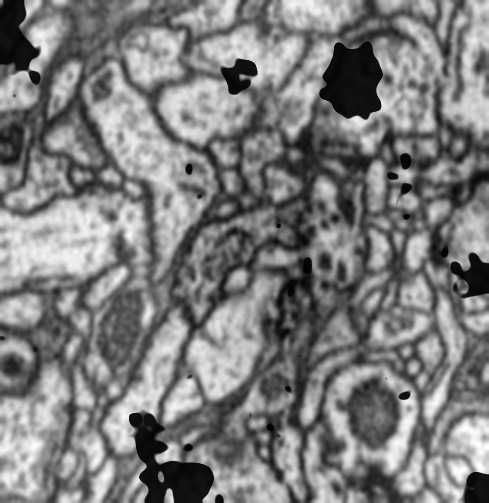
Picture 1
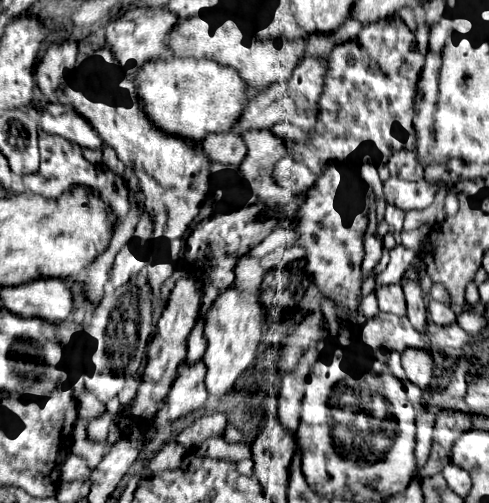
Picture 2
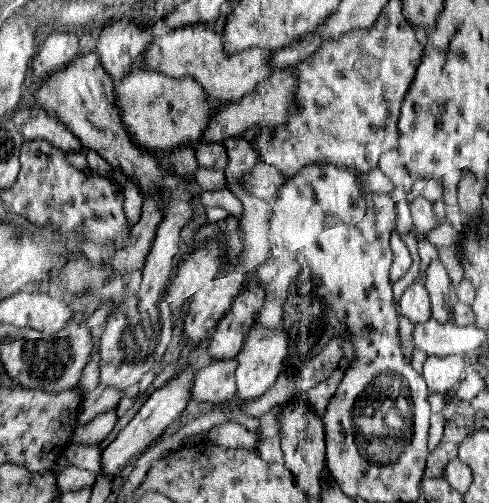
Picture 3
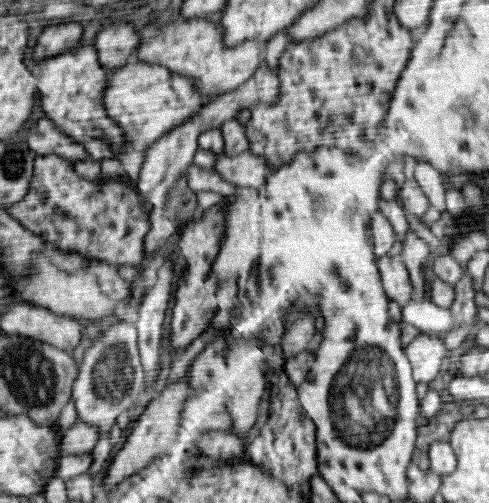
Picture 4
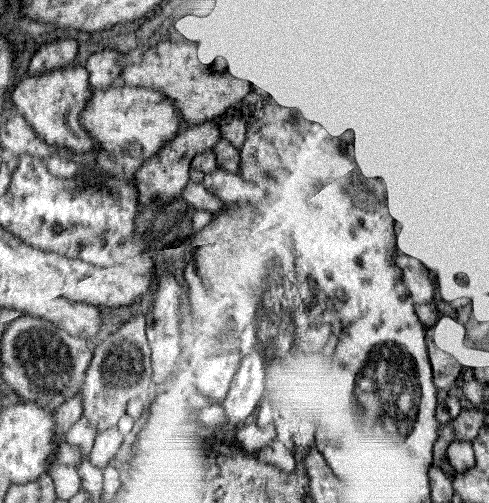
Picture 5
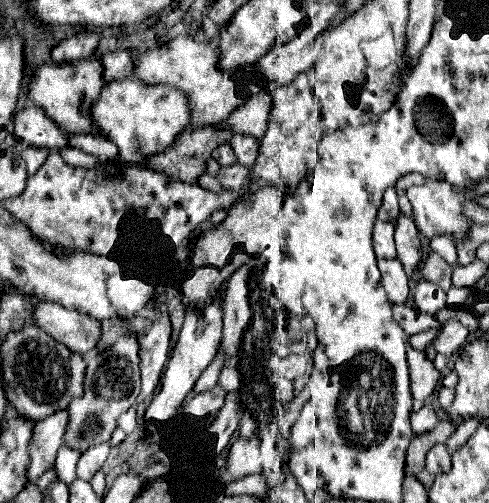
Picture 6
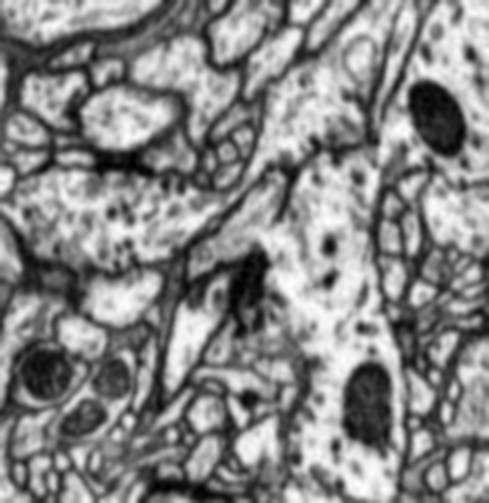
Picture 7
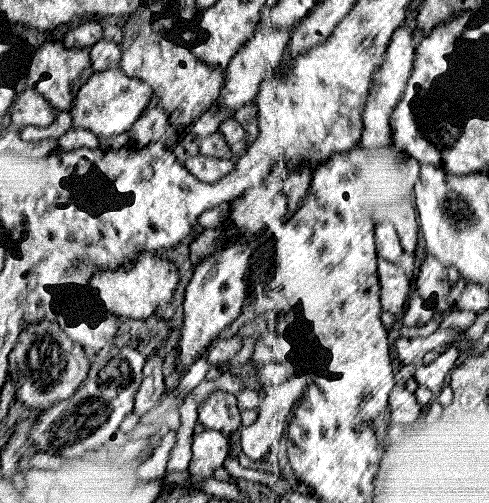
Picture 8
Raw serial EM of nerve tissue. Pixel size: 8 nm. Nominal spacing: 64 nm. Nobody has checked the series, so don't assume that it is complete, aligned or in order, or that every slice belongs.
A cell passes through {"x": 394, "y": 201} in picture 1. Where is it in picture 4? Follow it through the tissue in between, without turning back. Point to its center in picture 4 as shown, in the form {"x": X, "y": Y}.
{"x": 416, "y": 201}

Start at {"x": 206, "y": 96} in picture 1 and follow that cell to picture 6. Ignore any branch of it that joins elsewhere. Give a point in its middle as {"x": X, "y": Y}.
{"x": 143, "y": 121}

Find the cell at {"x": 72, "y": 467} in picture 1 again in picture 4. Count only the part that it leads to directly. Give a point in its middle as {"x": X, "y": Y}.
{"x": 81, "y": 488}

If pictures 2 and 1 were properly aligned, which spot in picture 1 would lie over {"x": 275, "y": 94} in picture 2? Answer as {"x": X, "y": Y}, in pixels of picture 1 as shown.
{"x": 266, "y": 100}

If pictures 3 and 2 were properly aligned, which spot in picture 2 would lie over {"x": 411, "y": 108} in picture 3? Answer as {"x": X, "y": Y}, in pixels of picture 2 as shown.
{"x": 413, "y": 109}

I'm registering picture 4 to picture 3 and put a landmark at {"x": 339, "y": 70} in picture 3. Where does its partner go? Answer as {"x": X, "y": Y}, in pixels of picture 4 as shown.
{"x": 334, "y": 57}

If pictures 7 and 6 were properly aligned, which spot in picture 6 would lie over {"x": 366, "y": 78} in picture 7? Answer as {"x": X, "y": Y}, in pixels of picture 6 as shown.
{"x": 379, "y": 61}

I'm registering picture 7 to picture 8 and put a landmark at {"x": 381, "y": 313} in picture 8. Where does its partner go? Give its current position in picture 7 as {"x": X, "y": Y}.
{"x": 378, "y": 301}

